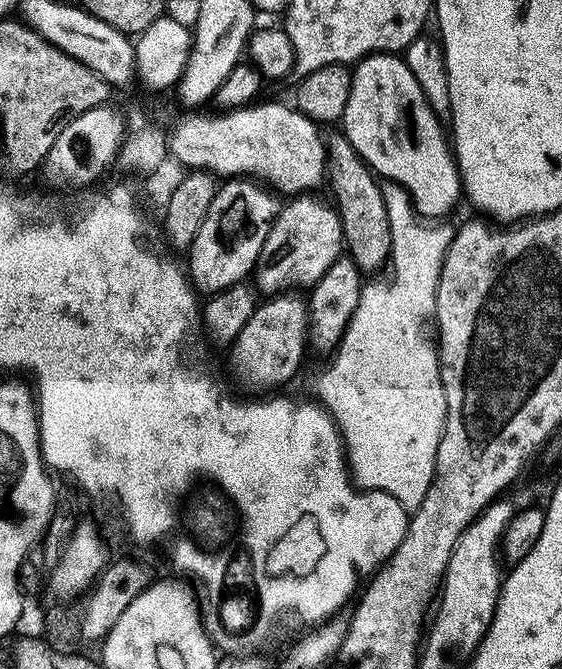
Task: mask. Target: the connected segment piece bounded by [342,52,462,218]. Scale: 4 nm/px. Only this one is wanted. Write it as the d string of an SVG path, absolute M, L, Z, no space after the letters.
M373 52L372 55L365 56L363 60L359 61L359 63L352 68L350 99L346 101L346 110L344 111L344 118L342 121L342 127L344 127L342 128L342 135L349 140L350 146L354 148L361 159L364 160L364 163L368 165L377 177L393 180L409 192L412 196L412 202L415 204L415 210L421 217L428 218L426 216L440 216L436 218L444 218L447 217L444 215L455 206L456 199L461 199L462 181L460 179L460 170L456 167L453 145L449 143L446 146L442 146L440 140L428 140L428 136L426 136L426 126L424 126L424 124L430 122L430 120L428 120L428 114L426 114L425 102L427 102L427 98L425 94L423 94L422 87L419 86L418 80L415 75L411 73L410 66L407 65L404 58L390 52Z

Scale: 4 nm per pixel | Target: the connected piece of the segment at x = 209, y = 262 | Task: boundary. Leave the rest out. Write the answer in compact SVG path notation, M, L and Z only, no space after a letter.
M232 178L221 183L216 189L215 198L210 202L201 228L193 238L192 247L186 252L187 271L192 276L200 276L208 271L240 272L243 268L254 267L256 260L258 264L269 225L277 217L278 203L275 198L267 187L252 178Z

